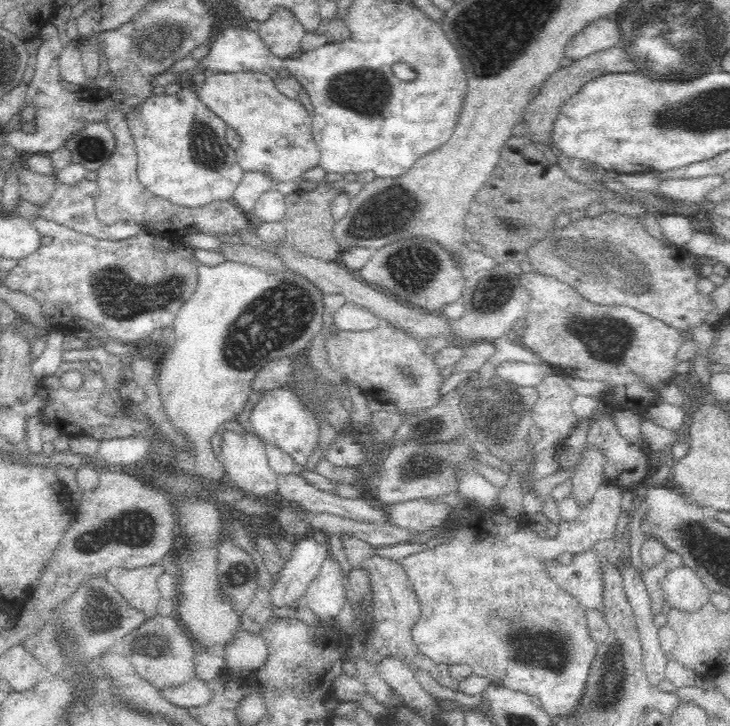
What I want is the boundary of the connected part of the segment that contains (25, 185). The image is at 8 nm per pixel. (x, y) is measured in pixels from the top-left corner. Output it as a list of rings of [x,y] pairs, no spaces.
[[[24,162],[20,164],[18,174],[20,174],[20,200],[26,200],[26,202],[42,208],[54,198],[54,192],[58,186],[56,176],[34,174],[24,166]]]

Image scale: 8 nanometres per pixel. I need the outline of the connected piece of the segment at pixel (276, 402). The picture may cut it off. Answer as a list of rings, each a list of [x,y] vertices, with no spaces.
[[[274,388],[266,392],[250,410],[250,426],[252,430],[272,446],[278,446],[282,452],[290,454],[298,466],[306,464],[310,452],[316,448],[316,440],[320,436],[320,420],[318,416],[302,402],[302,398],[290,388]]]

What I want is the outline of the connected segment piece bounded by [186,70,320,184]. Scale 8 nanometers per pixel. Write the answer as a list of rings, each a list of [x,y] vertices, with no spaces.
[[[256,70],[236,74],[214,72],[202,86],[190,82],[186,88],[190,88],[202,104],[206,104],[216,116],[234,128],[238,136],[242,136],[236,156],[244,174],[260,172],[268,176],[272,184],[280,184],[298,182],[310,168],[320,166],[320,150],[314,142],[312,118],[300,100],[284,96],[268,74]]]

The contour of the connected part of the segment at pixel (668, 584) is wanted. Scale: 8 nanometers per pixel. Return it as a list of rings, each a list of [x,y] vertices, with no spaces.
[[[690,566],[670,570],[656,586],[662,588],[662,596],[664,600],[670,600],[672,608],[684,612],[698,612],[712,598],[712,590],[706,588],[698,572]]]

